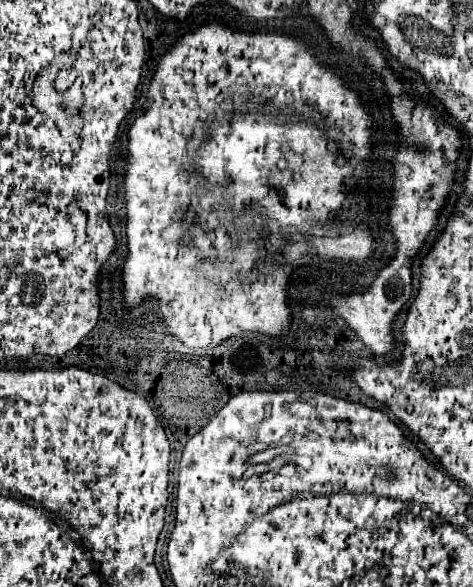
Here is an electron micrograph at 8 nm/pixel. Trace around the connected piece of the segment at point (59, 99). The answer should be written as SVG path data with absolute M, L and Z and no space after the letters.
M50 63L43 68L32 84L27 94L32 98L32 104L38 106L50 116L50 128L60 128L64 136L78 132L82 120L80 110L84 104L82 96L82 82L80 78L74 80L74 84L64 92L58 94L58 90L50 88Z

